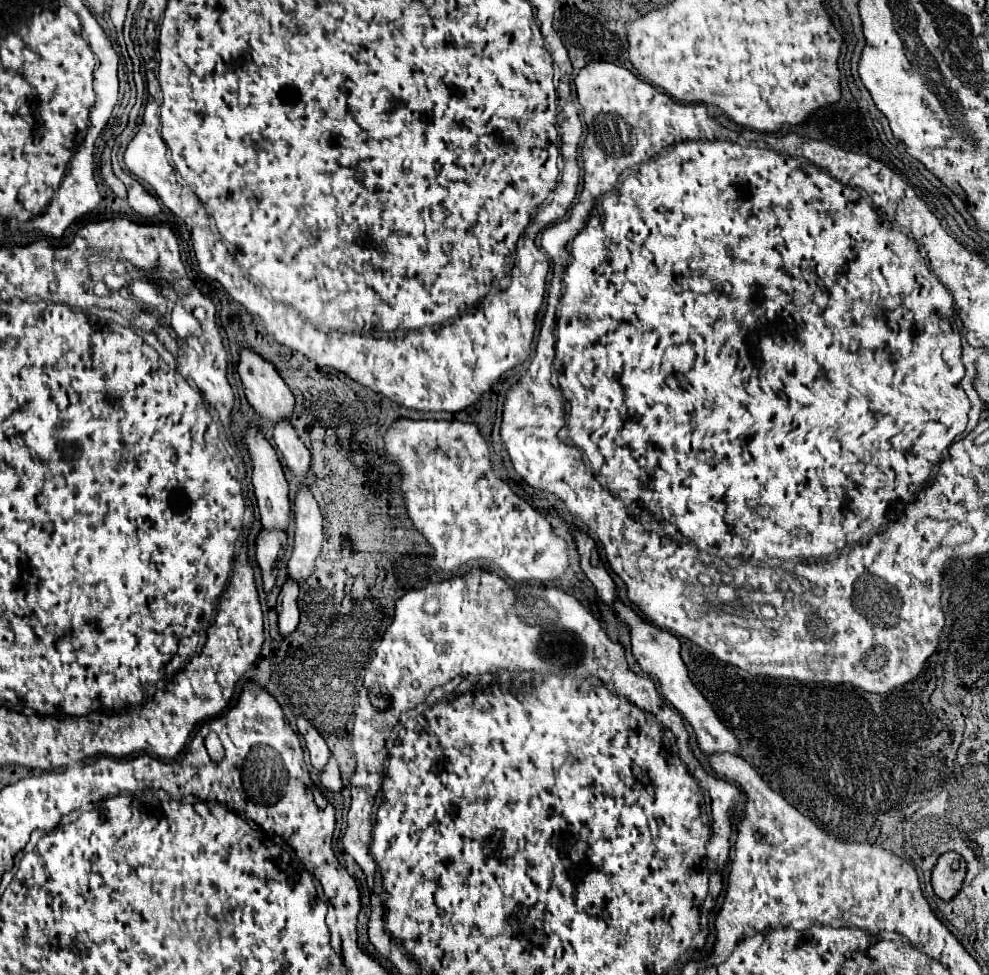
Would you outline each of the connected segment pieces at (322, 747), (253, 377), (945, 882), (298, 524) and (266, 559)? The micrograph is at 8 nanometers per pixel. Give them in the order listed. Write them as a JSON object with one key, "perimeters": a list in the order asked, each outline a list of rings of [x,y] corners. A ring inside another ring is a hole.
{"perimeters":[[[[298,717],[298,731],[304,735],[304,741],[306,741],[306,747],[308,747],[308,753],[310,753],[312,767],[316,771],[320,771],[328,763],[328,759],[330,759],[330,749],[326,745],[326,741],[316,731],[316,727],[308,719],[304,719],[304,717]]],[[[240,347],[238,375],[248,403],[260,415],[272,423],[292,417],[294,395],[270,361],[262,359],[250,347]]],[[[948,851],[940,855],[938,863],[932,869],[934,893],[944,901],[952,899],[960,891],[964,875],[966,875],[966,861],[958,853]]],[[[298,489],[294,499],[294,549],[288,559],[288,573],[296,581],[312,575],[314,559],[322,545],[322,515],[310,489]]],[[[260,529],[256,537],[256,563],[262,571],[262,587],[266,593],[272,591],[274,581],[276,581],[276,563],[280,555],[286,549],[286,533],[284,531],[270,531],[270,529]]]]}

